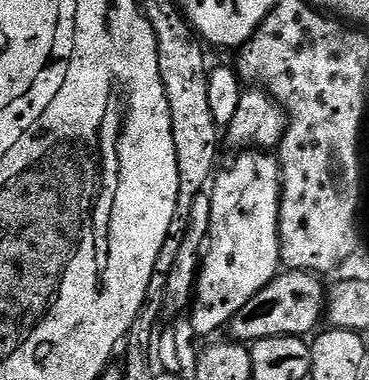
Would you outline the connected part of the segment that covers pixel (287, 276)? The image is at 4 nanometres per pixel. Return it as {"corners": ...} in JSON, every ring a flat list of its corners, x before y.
{"corners":[[283,270,275,275,272,282,264,285,264,289,260,289,260,293,230,319,229,338,243,345,253,345,268,337,306,337,317,332,318,322,321,324,324,319,324,286,318,279,321,278,309,271]]}

